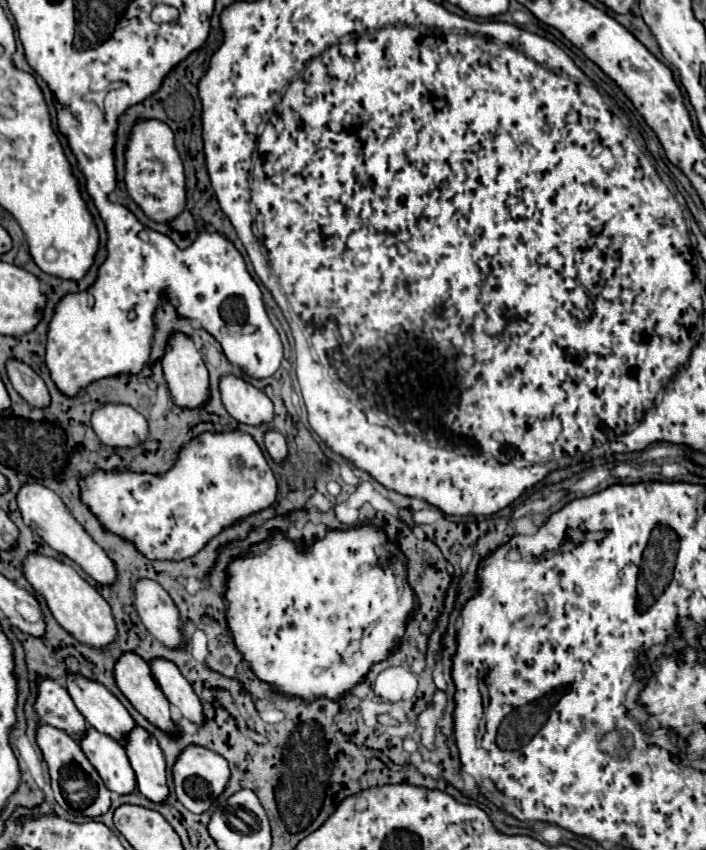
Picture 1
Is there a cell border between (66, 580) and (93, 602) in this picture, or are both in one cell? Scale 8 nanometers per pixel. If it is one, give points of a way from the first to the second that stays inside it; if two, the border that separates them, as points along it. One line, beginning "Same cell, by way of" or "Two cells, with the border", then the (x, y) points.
Same cell, by way of (78, 596)

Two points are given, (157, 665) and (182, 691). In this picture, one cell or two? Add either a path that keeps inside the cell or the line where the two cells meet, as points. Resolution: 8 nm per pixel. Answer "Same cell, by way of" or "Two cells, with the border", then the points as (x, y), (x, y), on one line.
Same cell, by way of (172, 681)

